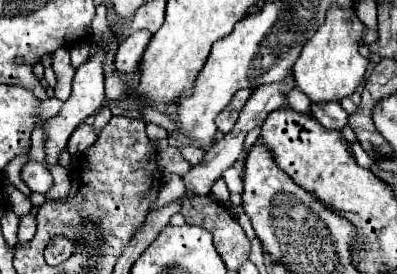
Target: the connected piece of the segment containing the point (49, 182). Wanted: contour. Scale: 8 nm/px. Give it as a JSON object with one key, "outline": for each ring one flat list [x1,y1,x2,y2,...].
{"outline":[[26,163,22,167,22,179,30,187,30,191,36,191,42,195,46,195,54,185,50,171,40,163]]}

